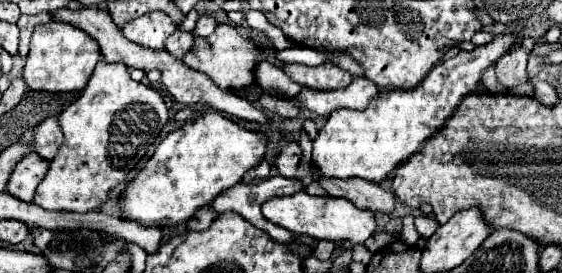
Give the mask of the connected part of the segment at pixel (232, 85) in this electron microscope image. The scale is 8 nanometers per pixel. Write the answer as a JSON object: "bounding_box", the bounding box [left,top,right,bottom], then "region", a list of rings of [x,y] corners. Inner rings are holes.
{"bounding_box":[182,25,256,91],"region":[[[218,25],[210,37],[194,39],[192,49],[184,55],[182,61],[190,69],[206,73],[210,79],[214,79],[218,87],[238,91],[250,85],[250,75],[254,75],[256,67],[256,55],[256,47],[248,39],[244,39],[232,25]]]}

